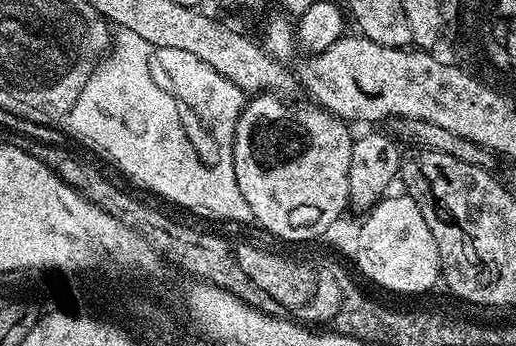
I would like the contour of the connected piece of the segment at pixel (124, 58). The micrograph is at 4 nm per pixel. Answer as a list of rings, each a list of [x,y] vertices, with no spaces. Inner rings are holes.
[[[117,29],[114,34],[114,49],[110,56],[105,57],[97,65],[96,73],[86,80],[86,88],[82,88],[82,96],[78,96],[78,104],[70,108],[66,119],[66,130],[71,133],[88,150],[93,150],[96,154],[101,154],[104,158],[109,158],[118,169],[124,174],[129,174],[140,186],[145,186],[148,190],[153,190],[156,194],[161,194],[168,202],[173,202],[176,206],[185,206],[188,210],[197,210],[200,214],[213,214],[216,218],[221,218],[224,222],[249,222],[253,221],[250,212],[250,204],[246,204],[246,196],[238,192],[238,180],[234,176],[234,132],[238,124],[238,116],[244,111],[246,95],[243,90],[239,90],[226,76],[222,76],[198,56],[190,56],[190,52],[181,52],[178,48],[158,48],[150,44],[150,40],[142,40],[142,36],[137,36],[129,30]]]

